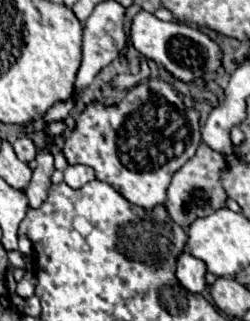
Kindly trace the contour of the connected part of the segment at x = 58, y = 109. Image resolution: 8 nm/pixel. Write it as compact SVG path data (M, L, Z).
M58 102L46 112L44 118L46 120L64 120L68 116L68 112L72 110L72 106L74 106L74 102Z

